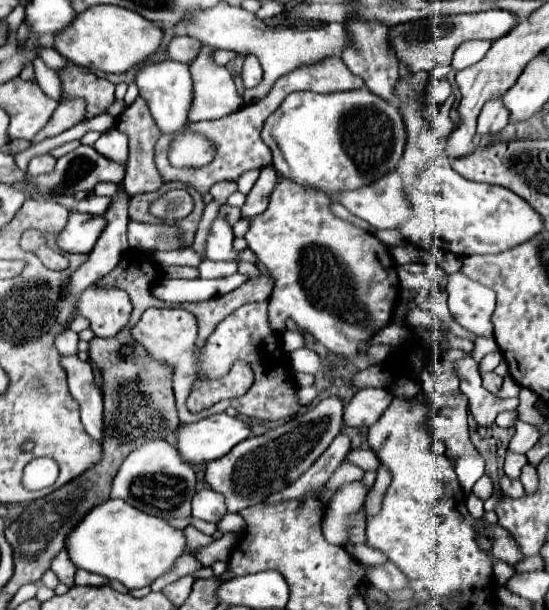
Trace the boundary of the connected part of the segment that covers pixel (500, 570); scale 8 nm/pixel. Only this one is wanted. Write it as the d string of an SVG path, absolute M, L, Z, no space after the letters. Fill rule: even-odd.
M497 560L493 568L495 568L495 580L497 580L497 586L505 586L505 584L509 582L509 578L513 578L513 576L519 574L513 566L509 566L509 564L501 562L501 560Z

